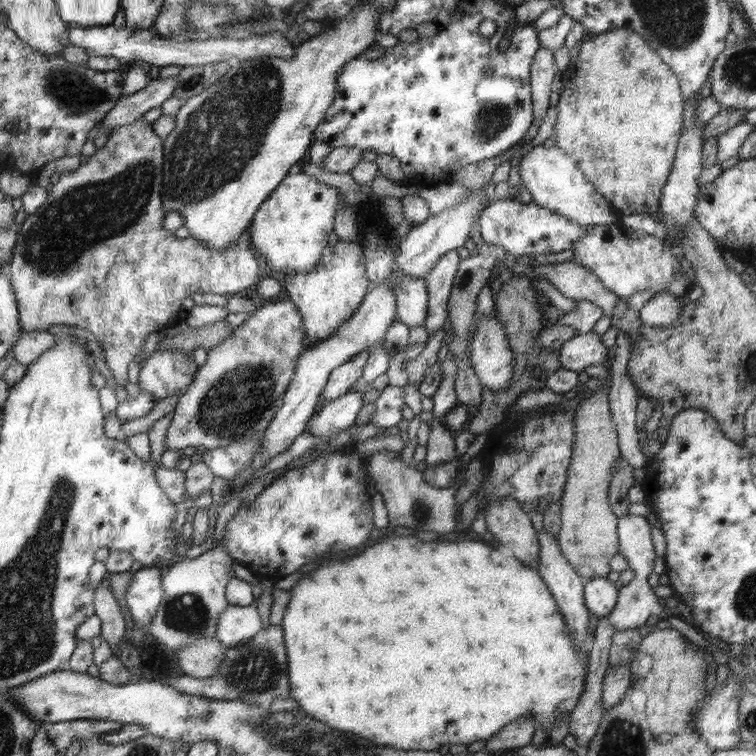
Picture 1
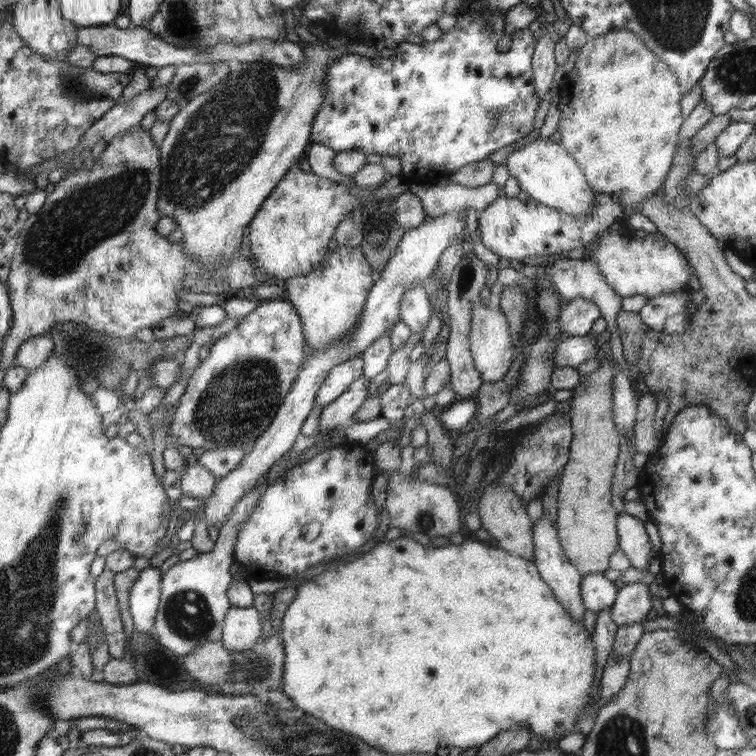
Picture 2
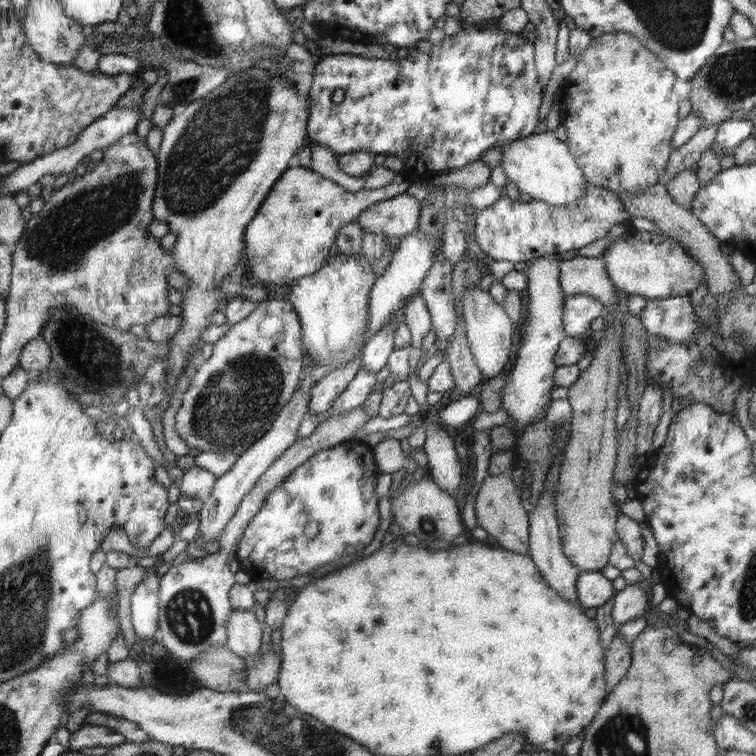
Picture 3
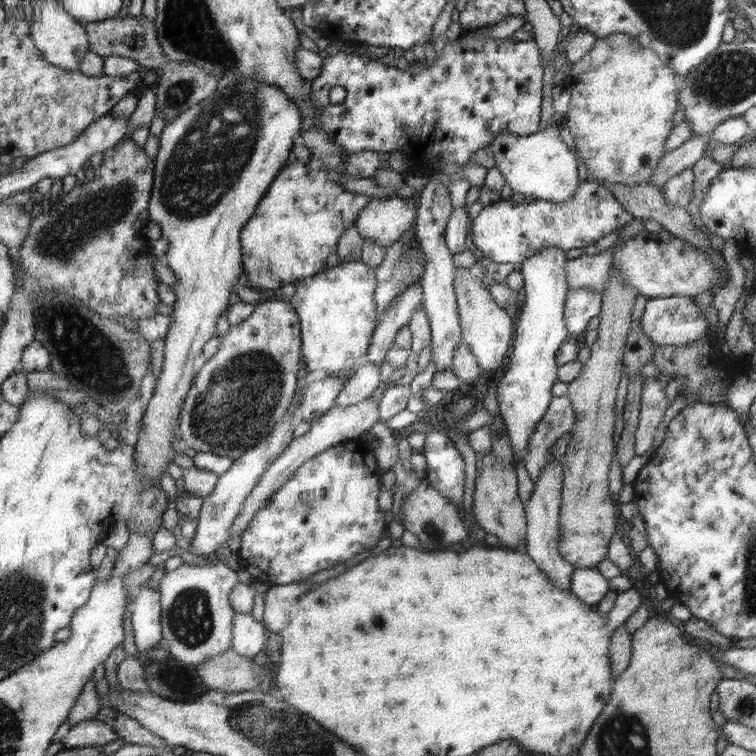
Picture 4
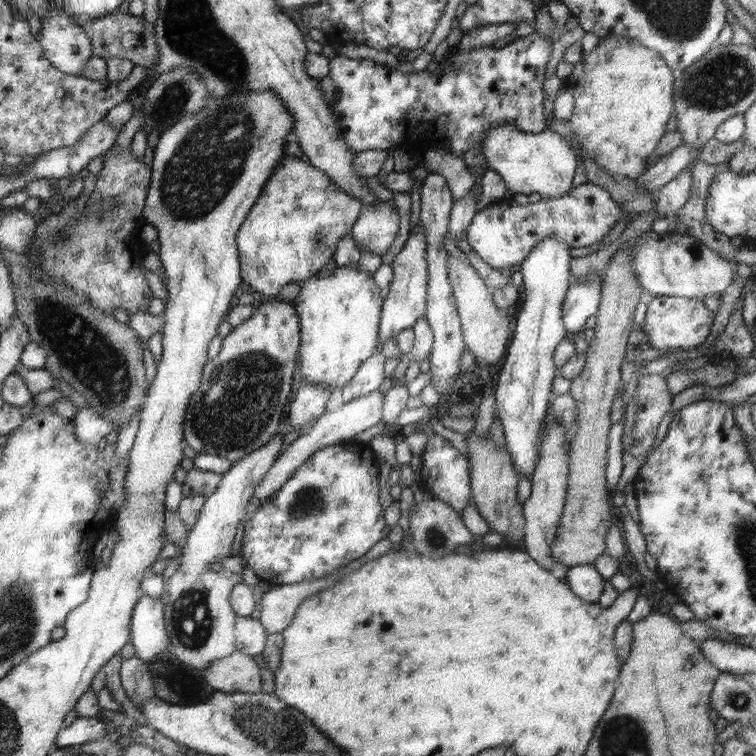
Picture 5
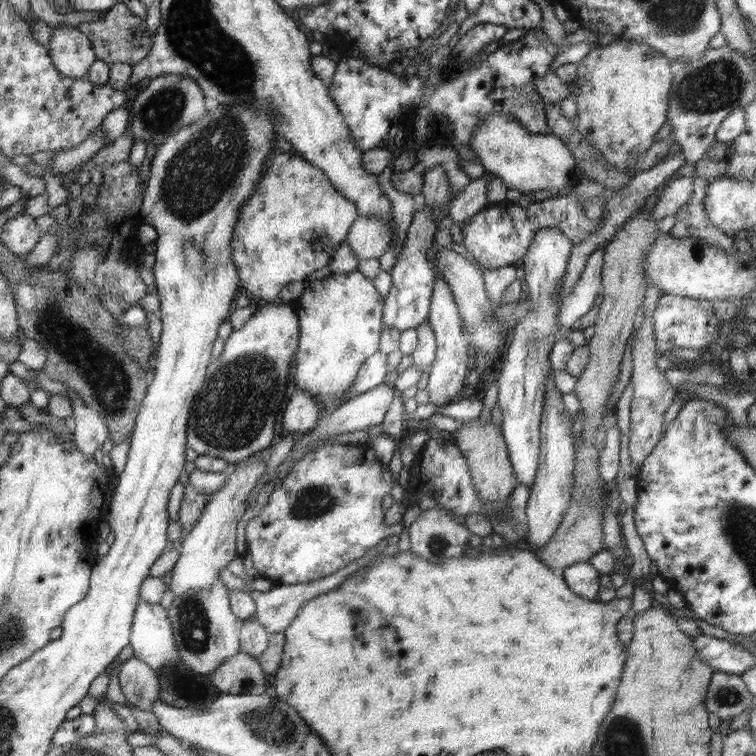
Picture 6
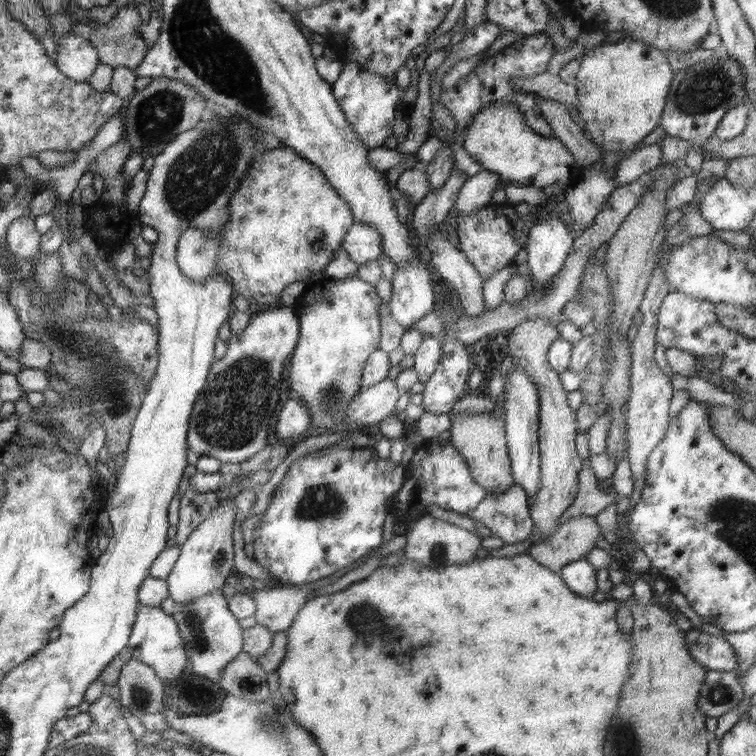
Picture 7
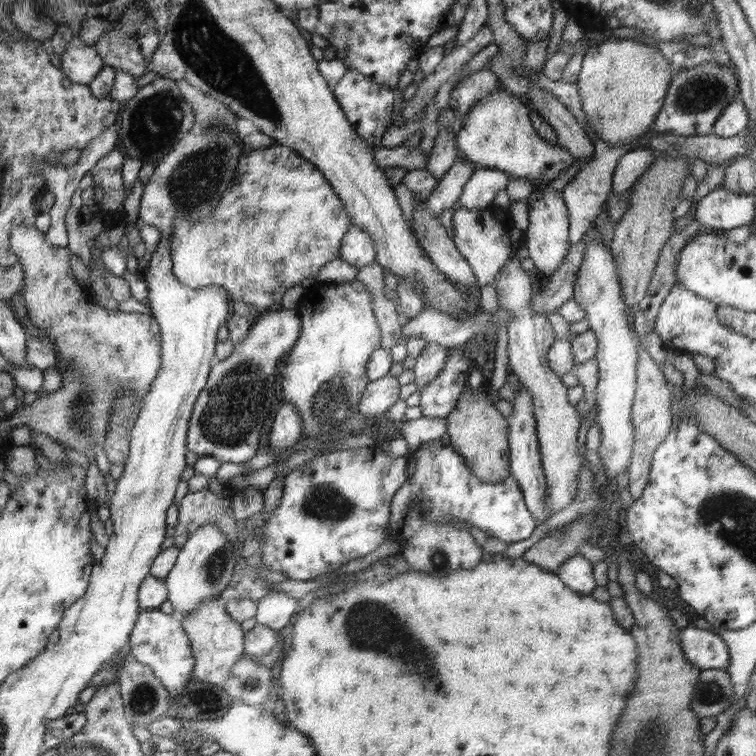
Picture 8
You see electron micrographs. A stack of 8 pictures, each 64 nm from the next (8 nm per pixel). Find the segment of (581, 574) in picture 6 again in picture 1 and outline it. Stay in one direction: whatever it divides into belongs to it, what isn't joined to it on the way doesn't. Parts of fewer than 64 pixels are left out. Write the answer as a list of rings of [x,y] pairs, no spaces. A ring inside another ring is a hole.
[[[607,577],[593,578],[587,582],[586,599],[588,610],[592,611],[594,618],[601,619],[608,617],[616,598],[619,597],[619,590],[614,583],[608,581]]]

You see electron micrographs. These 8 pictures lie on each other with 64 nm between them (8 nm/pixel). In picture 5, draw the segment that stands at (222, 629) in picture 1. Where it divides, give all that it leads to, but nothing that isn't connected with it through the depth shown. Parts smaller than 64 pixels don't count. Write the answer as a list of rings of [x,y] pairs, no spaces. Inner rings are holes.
[[[238,616],[235,630],[236,651],[254,657],[266,648],[269,633],[258,619],[254,619],[251,616]]]

